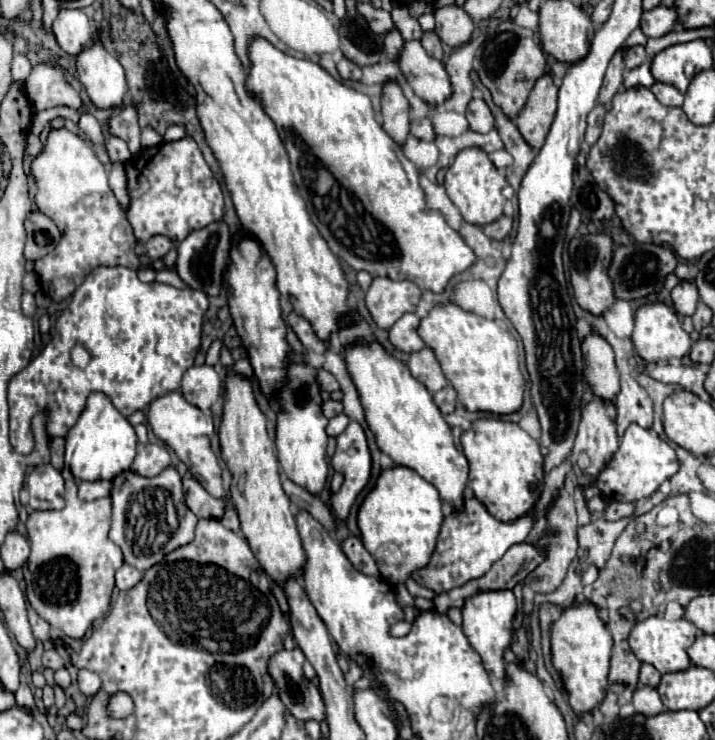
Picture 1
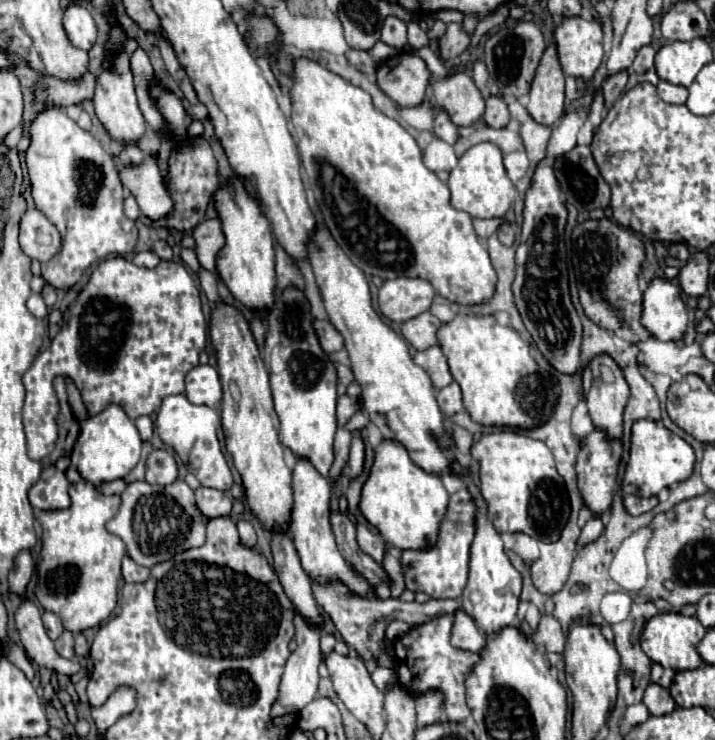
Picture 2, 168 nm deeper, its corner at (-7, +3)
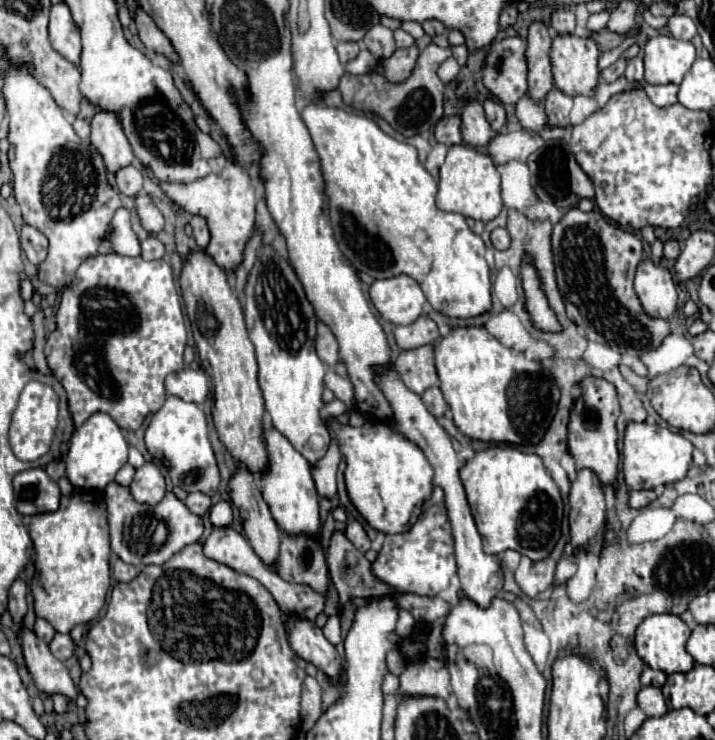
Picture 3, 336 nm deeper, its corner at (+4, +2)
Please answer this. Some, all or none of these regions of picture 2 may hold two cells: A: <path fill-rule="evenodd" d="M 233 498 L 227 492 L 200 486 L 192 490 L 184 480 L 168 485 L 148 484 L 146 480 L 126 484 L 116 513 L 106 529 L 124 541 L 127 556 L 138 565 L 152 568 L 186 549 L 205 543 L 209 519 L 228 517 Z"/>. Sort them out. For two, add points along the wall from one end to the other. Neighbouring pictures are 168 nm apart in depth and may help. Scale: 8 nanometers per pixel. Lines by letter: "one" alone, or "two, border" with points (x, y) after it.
A: two, border (194, 490), (195, 505), (209, 518)

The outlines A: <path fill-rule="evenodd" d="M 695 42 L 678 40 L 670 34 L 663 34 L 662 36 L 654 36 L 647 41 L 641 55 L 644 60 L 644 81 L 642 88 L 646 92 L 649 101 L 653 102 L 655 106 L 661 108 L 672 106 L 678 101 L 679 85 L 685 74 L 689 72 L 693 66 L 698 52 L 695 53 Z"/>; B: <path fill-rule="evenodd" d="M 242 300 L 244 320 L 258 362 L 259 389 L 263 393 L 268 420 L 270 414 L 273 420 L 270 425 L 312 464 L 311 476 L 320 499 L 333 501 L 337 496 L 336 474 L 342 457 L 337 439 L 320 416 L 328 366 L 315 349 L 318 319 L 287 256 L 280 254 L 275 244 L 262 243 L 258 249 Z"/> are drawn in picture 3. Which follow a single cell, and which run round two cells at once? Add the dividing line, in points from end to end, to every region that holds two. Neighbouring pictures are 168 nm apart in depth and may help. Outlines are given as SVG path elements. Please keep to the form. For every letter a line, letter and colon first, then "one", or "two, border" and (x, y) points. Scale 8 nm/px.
A: two, border (643, 83), (675, 83), (678, 85)
B: two, border (333, 436), (324, 455), (312, 465)

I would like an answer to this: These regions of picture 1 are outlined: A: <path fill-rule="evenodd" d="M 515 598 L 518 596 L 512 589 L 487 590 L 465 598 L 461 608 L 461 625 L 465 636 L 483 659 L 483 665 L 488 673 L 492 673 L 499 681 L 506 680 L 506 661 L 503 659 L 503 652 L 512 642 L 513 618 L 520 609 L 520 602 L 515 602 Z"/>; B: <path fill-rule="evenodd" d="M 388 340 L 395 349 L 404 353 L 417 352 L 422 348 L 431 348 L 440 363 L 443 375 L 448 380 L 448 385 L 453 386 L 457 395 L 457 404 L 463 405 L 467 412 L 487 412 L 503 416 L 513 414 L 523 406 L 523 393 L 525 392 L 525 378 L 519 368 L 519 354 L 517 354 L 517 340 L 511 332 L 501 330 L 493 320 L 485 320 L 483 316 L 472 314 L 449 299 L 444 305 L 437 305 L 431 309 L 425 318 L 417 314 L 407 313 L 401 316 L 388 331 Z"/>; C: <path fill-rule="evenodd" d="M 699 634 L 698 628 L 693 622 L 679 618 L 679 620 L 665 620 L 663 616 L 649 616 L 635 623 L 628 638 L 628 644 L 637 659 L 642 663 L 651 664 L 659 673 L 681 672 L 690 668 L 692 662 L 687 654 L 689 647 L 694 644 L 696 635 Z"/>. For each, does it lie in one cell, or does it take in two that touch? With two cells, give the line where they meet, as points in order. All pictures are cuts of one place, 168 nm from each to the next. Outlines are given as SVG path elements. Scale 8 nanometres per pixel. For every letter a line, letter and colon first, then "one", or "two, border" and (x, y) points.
A: one
B: two, border (421, 318), (417, 326), (417, 332), (426, 346)
C: one

